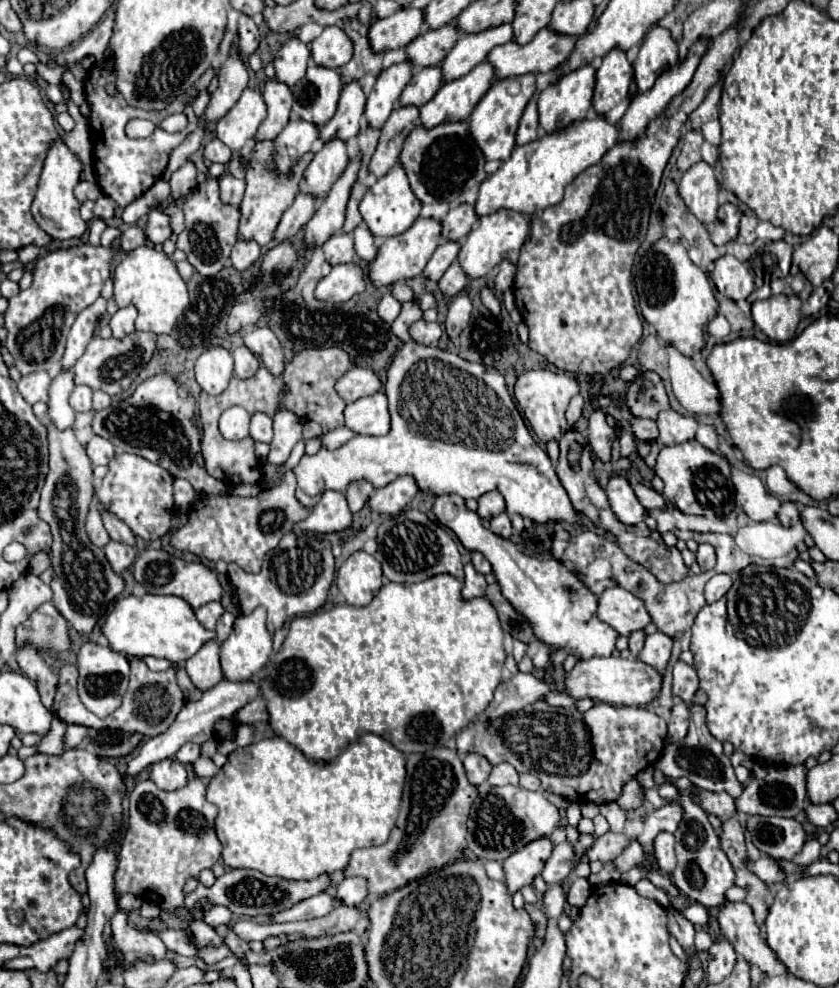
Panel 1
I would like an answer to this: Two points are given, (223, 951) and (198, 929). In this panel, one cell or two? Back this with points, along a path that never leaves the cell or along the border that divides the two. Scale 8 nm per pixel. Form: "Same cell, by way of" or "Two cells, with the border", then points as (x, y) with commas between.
Two cells, with the border (197, 946), (206, 943), (224, 943)

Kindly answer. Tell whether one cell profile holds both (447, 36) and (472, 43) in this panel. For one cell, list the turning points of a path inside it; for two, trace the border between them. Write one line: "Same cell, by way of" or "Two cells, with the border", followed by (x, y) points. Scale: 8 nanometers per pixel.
Two cells, with the border (439, 66), (445, 59), (445, 56), (453, 49), (453, 46), (455, 46), (460, 33)

